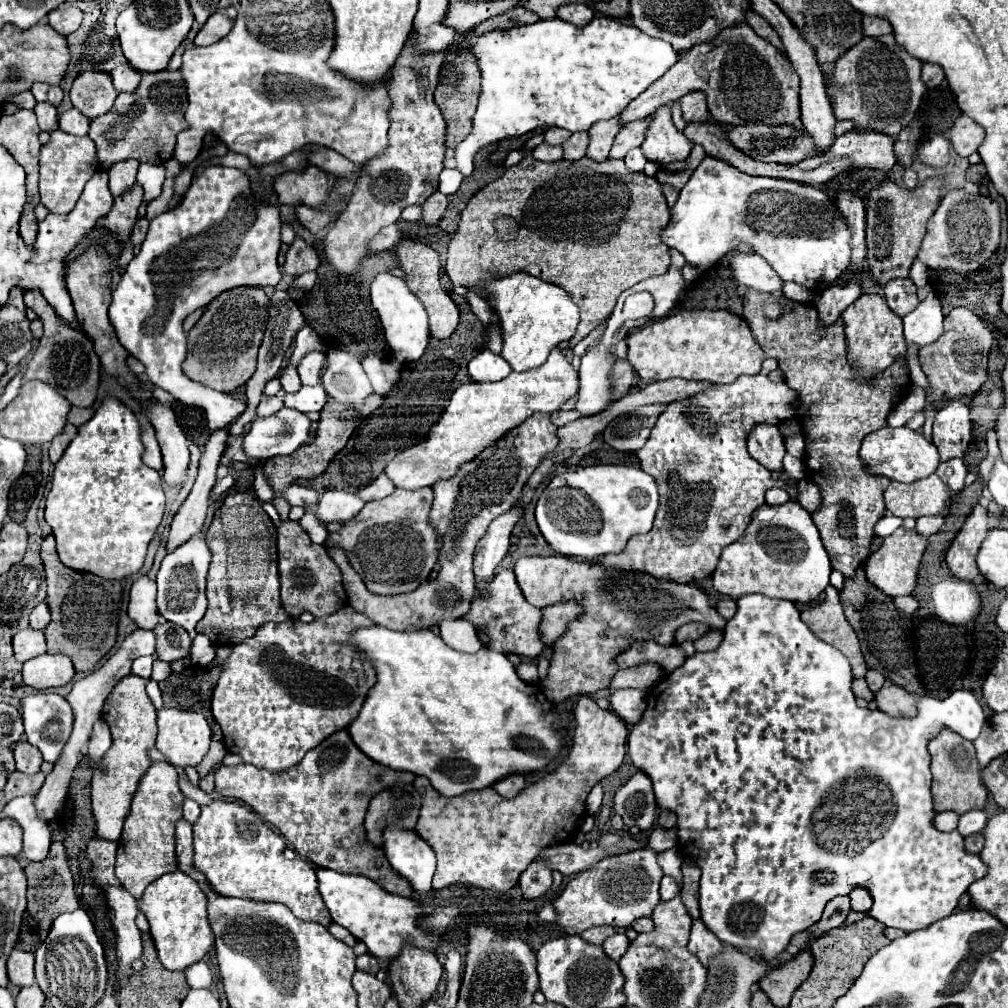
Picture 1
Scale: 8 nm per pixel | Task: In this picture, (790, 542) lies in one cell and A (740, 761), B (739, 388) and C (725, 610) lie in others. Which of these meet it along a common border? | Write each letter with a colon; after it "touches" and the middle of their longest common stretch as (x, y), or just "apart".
A: touches (766, 596)
B: touches (736, 540)
C: touches (728, 597)

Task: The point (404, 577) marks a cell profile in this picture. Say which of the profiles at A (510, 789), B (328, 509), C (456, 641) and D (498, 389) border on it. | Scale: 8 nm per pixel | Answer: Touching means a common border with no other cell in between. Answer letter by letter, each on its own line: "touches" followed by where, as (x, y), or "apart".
A: apart
B: touches (355, 514)
C: apart
D: touches (416, 489)

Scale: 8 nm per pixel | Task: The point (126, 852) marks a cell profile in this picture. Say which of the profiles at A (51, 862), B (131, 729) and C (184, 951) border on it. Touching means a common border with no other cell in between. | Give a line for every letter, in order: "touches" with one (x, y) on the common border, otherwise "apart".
A: apart
B: touches (132, 801)
C: touches (155, 880)

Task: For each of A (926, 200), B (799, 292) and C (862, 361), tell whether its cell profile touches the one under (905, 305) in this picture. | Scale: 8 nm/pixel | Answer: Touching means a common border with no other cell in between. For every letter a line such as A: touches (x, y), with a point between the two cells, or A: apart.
A: touches (895, 279)
B: apart
C: touches (890, 308)

